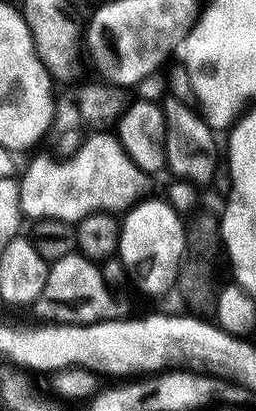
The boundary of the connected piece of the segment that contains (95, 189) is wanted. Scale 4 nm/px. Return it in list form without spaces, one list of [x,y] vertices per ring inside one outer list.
[[[110,132],[92,133],[83,142],[83,146],[69,157],[62,159],[51,157],[39,157],[36,161],[29,162],[23,178],[18,178],[20,211],[24,218],[52,217],[58,221],[77,223],[91,213],[126,211],[146,194],[143,192],[147,189],[148,174],[143,173],[141,167],[137,167],[137,163],[133,163],[133,159],[129,159],[129,155],[121,147],[118,136],[112,135]]]

